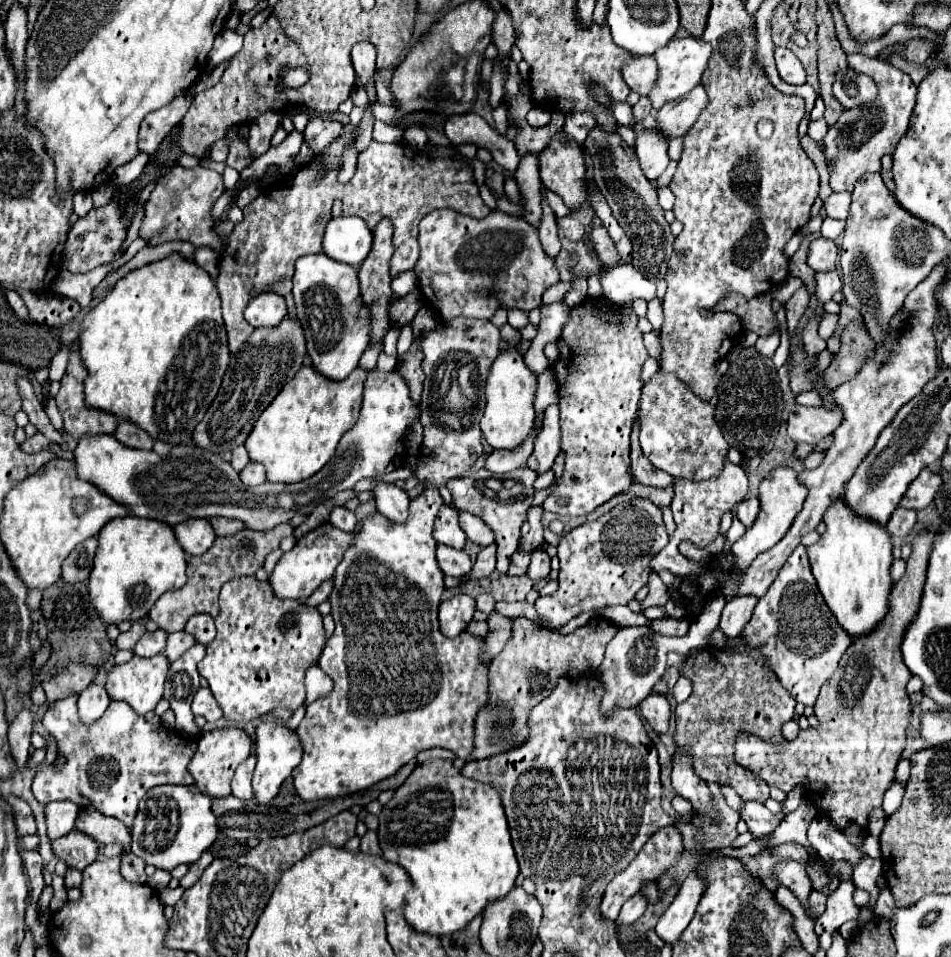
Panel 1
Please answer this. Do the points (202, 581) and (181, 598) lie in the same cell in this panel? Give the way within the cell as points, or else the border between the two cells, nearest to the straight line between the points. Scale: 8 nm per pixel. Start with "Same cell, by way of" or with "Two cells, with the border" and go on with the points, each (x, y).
Same cell, by way of (192, 588)

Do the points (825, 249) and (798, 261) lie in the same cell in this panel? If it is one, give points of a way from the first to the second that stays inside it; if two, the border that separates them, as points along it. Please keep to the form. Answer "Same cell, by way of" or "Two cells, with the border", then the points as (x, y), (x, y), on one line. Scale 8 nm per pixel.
Two cells, with the border (817, 272), (808, 267), (808, 263), (806, 263), (806, 257), (808, 257), (808, 249), (810, 248), (810, 243), (814, 239), (821, 237)

